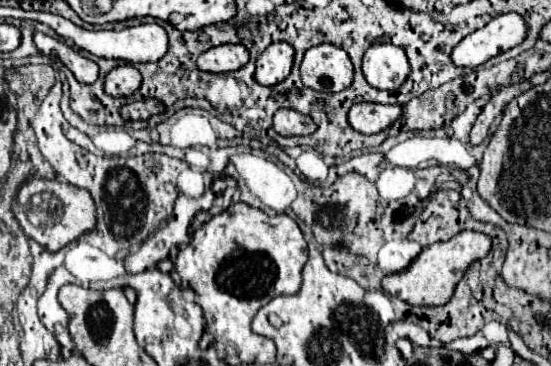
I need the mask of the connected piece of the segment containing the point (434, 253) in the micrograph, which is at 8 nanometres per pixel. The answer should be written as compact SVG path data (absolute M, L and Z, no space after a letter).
M461 231L449 241L425 247L405 271L385 275L383 291L389 291L389 295L395 295L411 305L443 305L451 299L455 285L461 281L467 267L473 261L483 259L489 251L491 251L491 237L477 231Z

